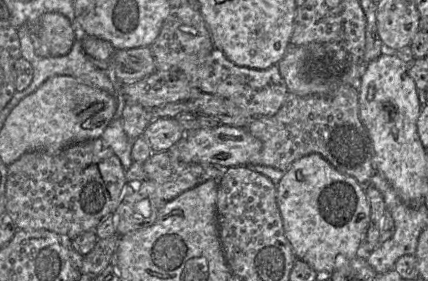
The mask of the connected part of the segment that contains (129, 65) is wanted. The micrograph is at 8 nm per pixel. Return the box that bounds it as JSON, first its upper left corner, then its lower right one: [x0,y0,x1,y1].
[106,46,156,83]

